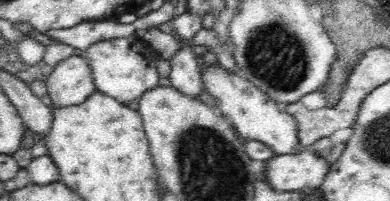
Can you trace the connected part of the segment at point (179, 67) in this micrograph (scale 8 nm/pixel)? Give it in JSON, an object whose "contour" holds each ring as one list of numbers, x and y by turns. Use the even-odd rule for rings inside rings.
{"contour":[[192,46,182,48,170,61,170,84,182,94,198,99,204,96,205,86,201,77,198,57,191,51]]}

